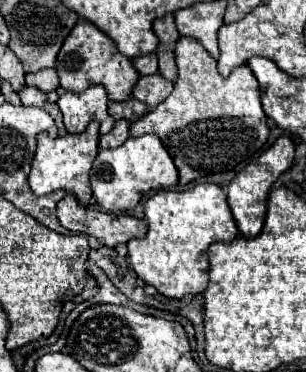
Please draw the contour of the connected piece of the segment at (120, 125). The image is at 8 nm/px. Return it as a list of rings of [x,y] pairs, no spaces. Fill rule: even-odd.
[[[116,120],[114,128],[106,136],[100,136],[100,148],[102,150],[118,148],[120,144],[124,144],[128,140],[128,128],[130,128],[128,120]]]

